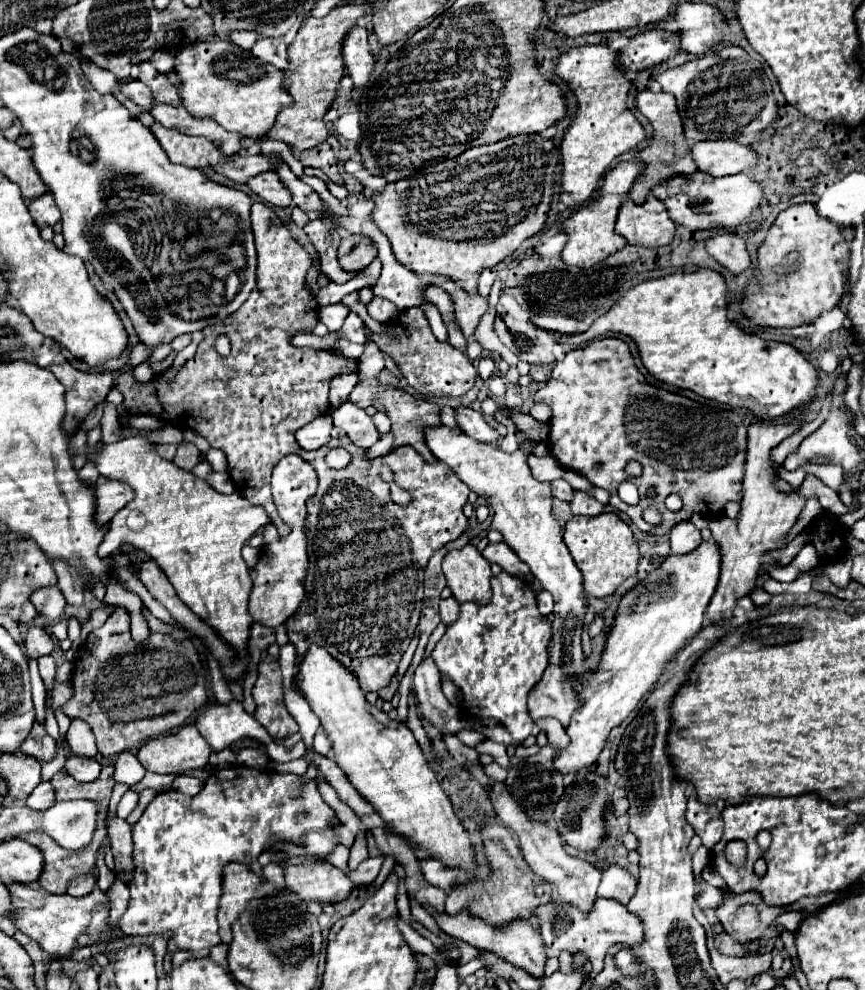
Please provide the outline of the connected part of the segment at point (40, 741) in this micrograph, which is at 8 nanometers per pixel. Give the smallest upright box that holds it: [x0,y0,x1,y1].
[21,723,57,761]

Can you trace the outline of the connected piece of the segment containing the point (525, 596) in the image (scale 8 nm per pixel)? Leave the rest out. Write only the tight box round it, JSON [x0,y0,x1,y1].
[431,571,551,741]

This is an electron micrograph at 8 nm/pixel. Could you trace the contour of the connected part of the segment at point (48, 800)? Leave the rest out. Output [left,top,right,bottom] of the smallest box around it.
[25,781,55,809]

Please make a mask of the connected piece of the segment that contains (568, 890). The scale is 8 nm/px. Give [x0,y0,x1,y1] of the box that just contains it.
[491,779,601,913]

